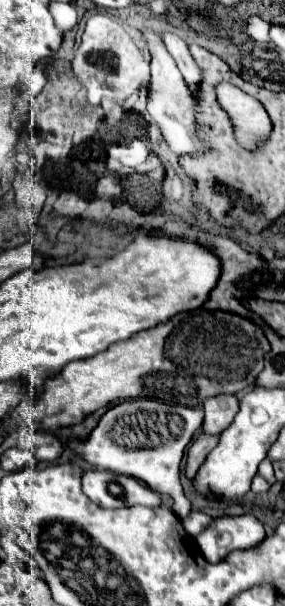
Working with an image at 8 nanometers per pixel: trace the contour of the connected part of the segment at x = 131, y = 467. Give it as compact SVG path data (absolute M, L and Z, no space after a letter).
M126 400L112 406L98 422L98 426L88 434L88 438L70 438L68 448L76 452L88 464L110 470L118 474L134 476L146 482L152 490L160 494L170 494L174 500L174 514L186 518L190 514L190 500L182 494L180 486L180 462L184 448L190 444L194 432L202 426L204 412L188 406L170 406L158 400Z

